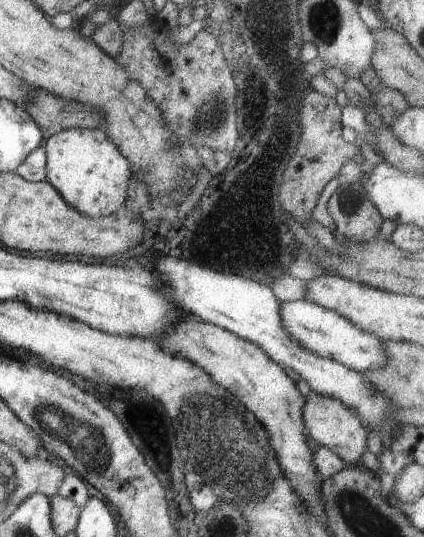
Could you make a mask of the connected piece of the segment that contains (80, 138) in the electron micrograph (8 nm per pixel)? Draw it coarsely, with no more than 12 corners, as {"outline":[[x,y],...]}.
{"outline":[[103,130],[44,143],[46,182],[78,212],[126,202],[131,168]]}

